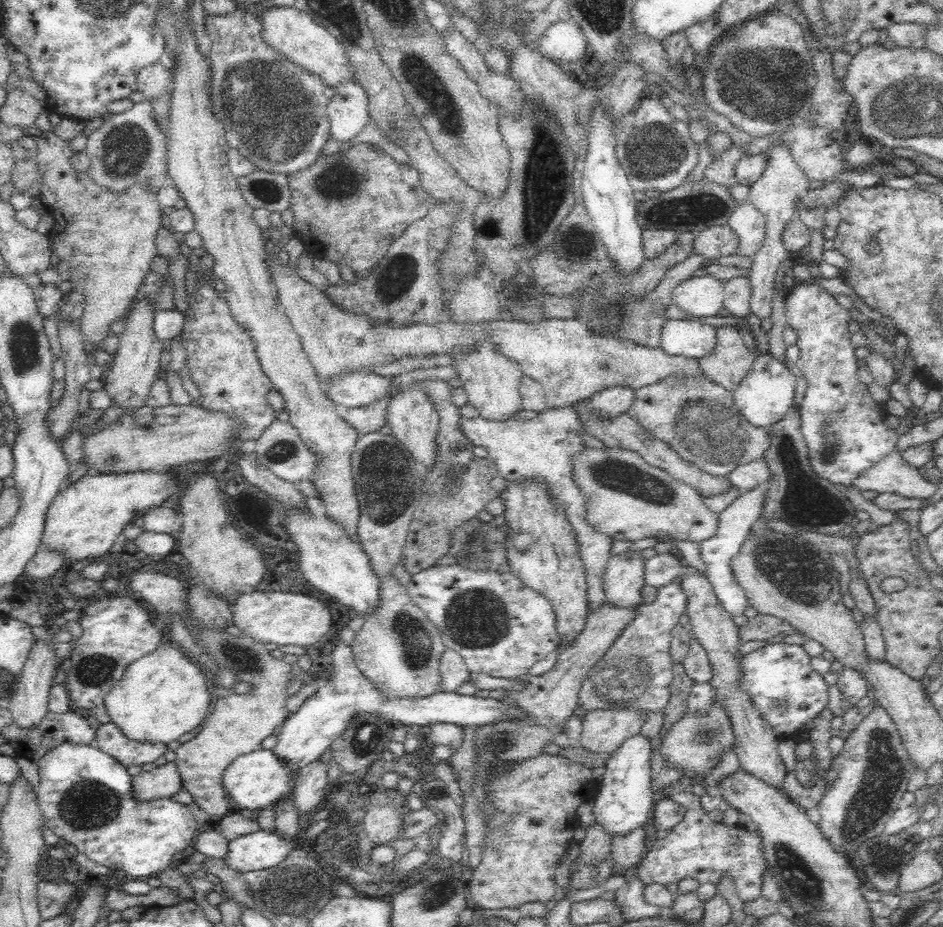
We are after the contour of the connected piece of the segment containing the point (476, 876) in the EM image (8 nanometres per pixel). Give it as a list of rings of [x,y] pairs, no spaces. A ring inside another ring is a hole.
[[[542,753],[528,760],[506,761],[490,766],[486,772],[486,780],[482,782],[486,801],[492,807],[492,810],[483,816],[488,838],[481,863],[465,877],[477,906],[488,910],[502,910],[520,908],[526,903],[550,902],[558,892],[556,869],[562,866],[562,855],[568,853],[569,846],[574,841],[572,830],[578,826],[578,806],[594,797],[598,785],[589,768],[560,755]]]

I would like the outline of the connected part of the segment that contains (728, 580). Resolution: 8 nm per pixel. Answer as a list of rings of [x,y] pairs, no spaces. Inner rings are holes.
[[[766,486],[754,487],[741,493],[737,499],[734,499],[721,513],[719,513],[719,525],[714,538],[706,540],[700,544],[702,548],[702,560],[708,567],[708,578],[719,604],[732,616],[741,616],[744,610],[749,606],[745,593],[738,585],[732,571],[732,560],[739,554],[744,542],[746,542],[748,531],[754,521],[762,513],[765,502]]]

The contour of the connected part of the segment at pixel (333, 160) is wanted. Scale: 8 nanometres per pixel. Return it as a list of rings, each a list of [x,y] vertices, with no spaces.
[[[369,143],[354,144],[348,150],[341,150],[340,152],[333,154],[320,155],[310,166],[302,168],[298,172],[287,175],[289,182],[289,189],[291,192],[290,211],[294,213],[294,221],[292,230],[294,230],[294,236],[298,237],[304,247],[304,252],[309,254],[313,260],[327,258],[334,264],[341,268],[343,265],[352,270],[354,275],[360,279],[367,279],[373,270],[377,267],[377,264],[386,256],[388,249],[391,248],[393,242],[396,242],[402,232],[418,222],[421,218],[426,217],[431,210],[431,201],[429,196],[422,191],[419,178],[421,175],[412,166],[401,165],[395,161],[388,153],[385,153],[378,145],[372,145]]]

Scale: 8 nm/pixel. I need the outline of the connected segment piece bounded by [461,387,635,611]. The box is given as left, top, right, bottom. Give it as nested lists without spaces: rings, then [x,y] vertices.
[[[612,387],[603,390],[601,393],[593,394],[580,403],[580,406],[573,407],[564,406],[557,409],[546,409],[541,411],[538,417],[530,420],[508,421],[508,422],[492,422],[485,418],[477,417],[475,419],[462,418],[461,427],[464,434],[474,443],[474,446],[482,446],[488,452],[488,460],[494,462],[499,476],[510,483],[522,483],[524,487],[530,483],[542,483],[542,487],[546,487],[546,493],[550,495],[550,499],[554,501],[554,506],[562,510],[562,516],[568,519],[577,543],[577,554],[583,563],[585,569],[585,580],[587,583],[587,598],[590,604],[590,611],[597,610],[606,601],[606,593],[604,593],[604,578],[610,558],[614,555],[614,540],[602,532],[598,532],[587,520],[586,513],[589,507],[585,490],[577,485],[573,477],[573,460],[588,446],[583,442],[583,435],[587,432],[585,424],[588,421],[613,421],[622,413],[626,413],[634,400],[634,389],[628,387]]]

